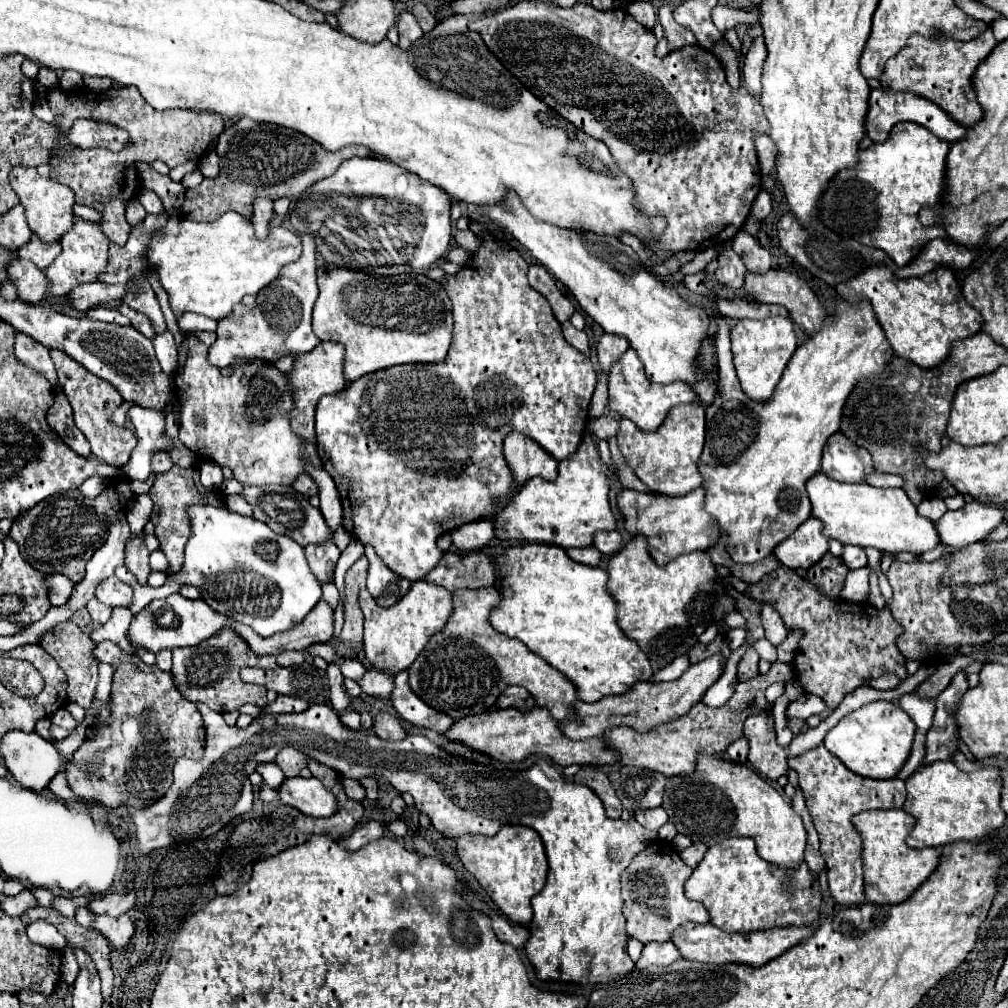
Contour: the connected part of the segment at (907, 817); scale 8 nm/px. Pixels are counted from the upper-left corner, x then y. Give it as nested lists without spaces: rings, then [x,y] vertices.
[[[904,809],[888,811],[864,811],[854,817],[854,825],[864,839],[864,883],[866,897],[872,903],[898,905],[906,901],[940,865],[938,849],[912,849],[906,845],[906,837],[916,825],[916,819]]]

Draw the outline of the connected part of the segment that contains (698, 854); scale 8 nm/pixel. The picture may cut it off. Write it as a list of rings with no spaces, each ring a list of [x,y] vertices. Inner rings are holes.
[[[692,843],[688,849],[680,851],[680,859],[682,859],[688,867],[696,867],[696,865],[702,861],[706,849],[708,849],[708,847],[706,847],[704,843]]]

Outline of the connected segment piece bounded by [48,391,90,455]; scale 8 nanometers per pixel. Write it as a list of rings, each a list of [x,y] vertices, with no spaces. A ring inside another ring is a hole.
[[[58,391],[54,397],[54,405],[48,411],[48,423],[60,435],[60,439],[66,441],[66,445],[70,445],[78,455],[90,455],[90,445],[86,437],[76,429],[72,421],[72,407],[62,391]]]

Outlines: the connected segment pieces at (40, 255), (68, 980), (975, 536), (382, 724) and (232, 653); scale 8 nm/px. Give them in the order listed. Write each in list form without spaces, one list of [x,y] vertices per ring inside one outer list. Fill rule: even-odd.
[[[34,235],[30,243],[26,243],[17,251],[19,258],[31,260],[40,270],[45,270],[60,253],[62,253],[60,241],[44,243],[38,235]]]
[[[66,949],[64,953],[64,961],[62,961],[62,981],[66,985],[72,985],[74,979],[78,975],[78,963],[76,963],[76,957],[72,955],[70,949]]]
[[[978,501],[966,503],[958,511],[946,511],[936,521],[942,543],[950,547],[962,547],[986,539],[990,531],[996,529],[1000,523],[1004,523],[1004,509]]]
[[[380,711],[376,717],[374,717],[374,725],[372,725],[372,731],[378,735],[378,737],[386,737],[386,739],[402,739],[406,737],[406,731],[402,729],[400,721],[386,713],[386,711]]]
[[[224,627],[218,631],[214,637],[208,637],[196,647],[180,647],[172,651],[174,655],[174,665],[172,665],[172,675],[174,675],[174,685],[178,691],[184,693],[188,701],[202,701],[210,709],[218,713],[228,713],[234,709],[240,709],[244,703],[254,703],[258,707],[266,705],[266,687],[262,685],[252,685],[244,683],[238,675],[242,667],[254,665],[254,667],[276,667],[276,657],[274,655],[256,655],[248,643],[230,627]]]

